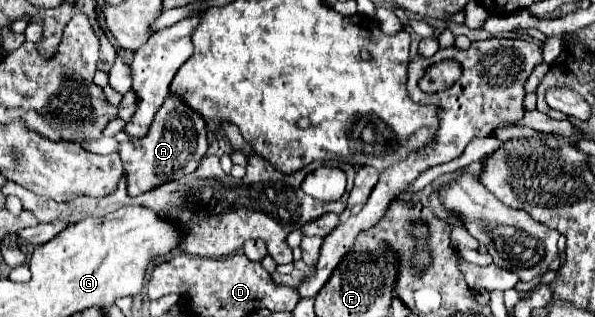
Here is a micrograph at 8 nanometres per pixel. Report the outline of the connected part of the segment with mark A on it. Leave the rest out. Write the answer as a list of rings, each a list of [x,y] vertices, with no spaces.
[[[168,94],[160,110],[156,112],[148,134],[132,142],[120,144],[118,154],[128,174],[128,194],[138,196],[156,184],[164,184],[194,172],[206,150],[208,138],[204,118],[200,118],[200,114],[196,114],[196,110],[192,110],[184,100],[178,100],[174,94]]]

